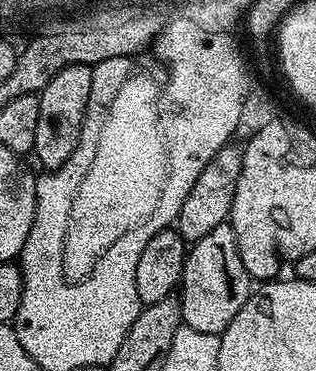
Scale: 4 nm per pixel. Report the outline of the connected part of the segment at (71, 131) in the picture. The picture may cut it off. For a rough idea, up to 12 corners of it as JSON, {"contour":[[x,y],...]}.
{"contour":[[90,65],[60,70],[38,95],[33,157],[64,166],[87,122]]}

